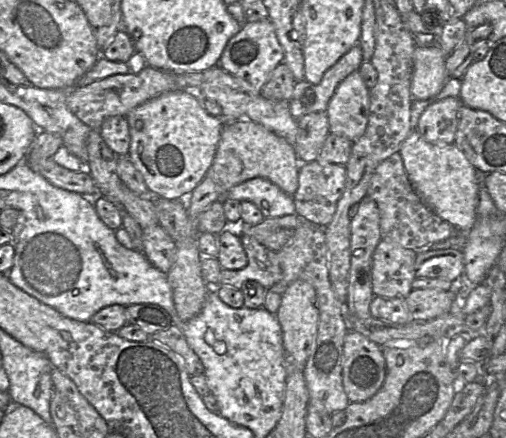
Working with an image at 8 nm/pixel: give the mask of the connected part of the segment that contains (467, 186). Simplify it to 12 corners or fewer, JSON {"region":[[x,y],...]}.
{"region":[[412,130],[400,147],[423,203],[459,232],[478,220],[479,174],[455,145]]}

